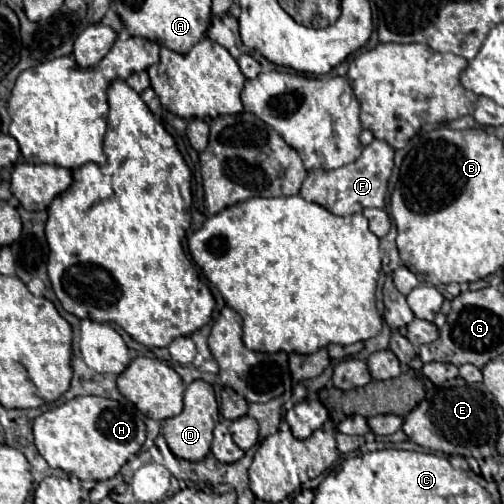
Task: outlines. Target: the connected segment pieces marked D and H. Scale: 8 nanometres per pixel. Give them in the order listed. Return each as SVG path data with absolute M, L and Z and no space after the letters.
M193 381L185 389L183 411L171 419L161 421L161 427L163 427L163 437L167 439L167 445L173 451L173 455L195 463L209 453L209 447L213 441L213 427L217 421L219 421L219 405L213 393L213 387L205 381Z
M75 397L61 407L55 407L51 411L45 411L39 415L33 423L33 433L35 433L35 445L43 459L49 463L49 467L59 467L65 473L71 473L75 477L83 479L93 479L93 481L103 481L111 479L119 473L119 469L127 463L127 459L135 453L145 443L145 415L135 409L133 403L119 403L111 401L105 397Z

